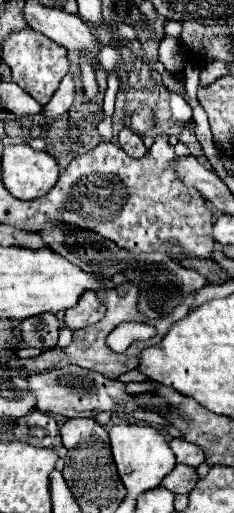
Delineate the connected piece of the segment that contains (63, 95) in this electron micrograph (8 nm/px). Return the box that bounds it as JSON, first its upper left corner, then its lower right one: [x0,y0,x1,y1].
[41,72,75,118]

